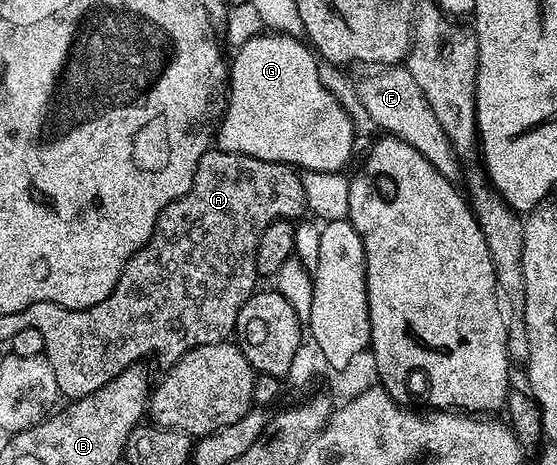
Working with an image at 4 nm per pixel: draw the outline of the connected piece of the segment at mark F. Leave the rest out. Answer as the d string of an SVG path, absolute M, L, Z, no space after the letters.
M388 66L379 72L381 74L366 76L355 83L357 97L364 104L377 129L387 135L396 136L418 150L443 177L455 181L460 166L459 157L454 152L452 143L446 138L442 126L439 126L434 112L430 110L422 90L418 89L413 75L404 66Z

